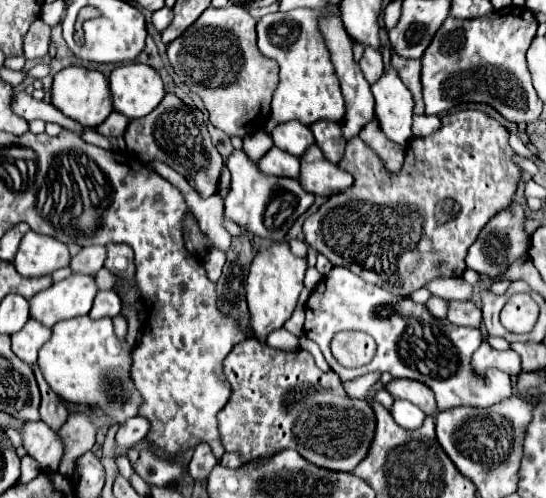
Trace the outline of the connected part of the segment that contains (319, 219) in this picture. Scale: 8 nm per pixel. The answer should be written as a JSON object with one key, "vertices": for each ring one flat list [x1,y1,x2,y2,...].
{"vertices":[[465,109,465,111,457,111,457,113,449,113,449,115,443,115,441,117,441,127,437,129,437,133,429,135,429,137,413,137,409,141,409,149,404,160,404,165,401,167,399,173,391,173,387,171,387,167,383,165,383,161,377,157,375,151,371,151,359,137,353,137,347,141,347,149,345,149,345,155,343,155,343,161,339,161,339,167,343,167,345,171,353,173,355,177,355,185,341,191,341,193,335,193,331,195,313,215,309,215,303,223,303,233,305,233,305,241,307,245,315,247,321,255,329,257,329,261,333,265,341,265,341,267,347,267,349,271,353,271,355,275,359,275,361,279,365,279,367,283,373,283,373,285,379,285,379,287,385,287,387,291,395,293,395,295,401,295,401,297,407,297,409,293,413,293,415,289,421,289,425,283,429,283,431,279,437,279,437,277,453,277,453,275,461,275,465,271,465,257,467,257,467,249,475,243,475,237,479,235,479,231,485,227,485,223,499,211,499,209,505,209,511,201,513,201,513,195,515,195,515,189,517,189,517,181,519,181,519,173,521,169,511,161,511,155,513,155,513,149,509,147,507,143,507,129,491,119,489,115,485,115,483,111,473,111,473,109]]}

